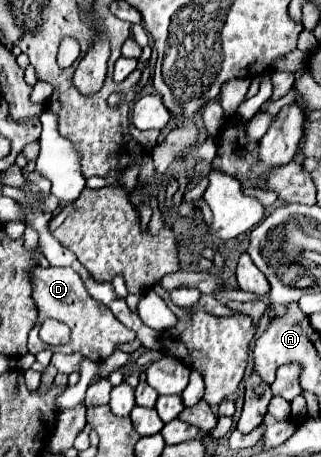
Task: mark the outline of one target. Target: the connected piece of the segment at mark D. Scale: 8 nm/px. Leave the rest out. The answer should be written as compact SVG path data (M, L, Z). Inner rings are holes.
M37 265L31 269L29 279L33 285L31 295L33 295L33 301L35 301L37 311L39 311L37 323L29 333L29 353L37 355L43 349L51 349L55 353L57 351L59 353L81 353L93 361L103 361L117 349L117 345L135 339L135 333L131 329L127 329L121 321L117 321L115 315L103 303L95 301L87 293L81 277L75 271L71 271L67 267L39 267ZM47 317L63 321L71 329L71 341L69 343L65 343L61 347L51 347L39 339L41 321Z

